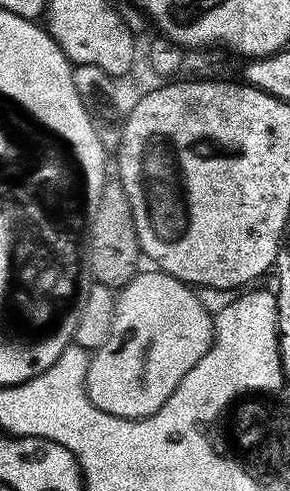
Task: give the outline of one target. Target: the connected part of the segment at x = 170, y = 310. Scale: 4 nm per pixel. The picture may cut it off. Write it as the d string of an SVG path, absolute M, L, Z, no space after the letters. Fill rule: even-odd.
M158 269L150 270L140 270L118 292L115 300L113 329L109 329L109 338L105 340L105 345L98 347L91 355L91 364L87 370L87 392L91 403L97 405L97 409L101 409L105 413L113 413L122 419L146 419L149 415L155 415L157 409L161 409L161 405L165 405L165 401L169 401L173 389L177 389L177 385L181 385L185 373L189 373L189 369L193 369L193 365L197 365L197 361L201 361L201 357L205 357L205 353L209 353L211 342L215 340L215 321L212 312L207 312L206 305L194 295L196 292L188 284L174 279L172 275L167 275Z

